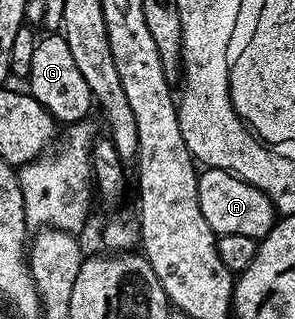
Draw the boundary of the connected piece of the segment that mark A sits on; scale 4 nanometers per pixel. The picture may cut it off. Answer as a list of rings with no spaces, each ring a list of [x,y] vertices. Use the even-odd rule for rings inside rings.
[[[209,167],[199,172],[198,205],[202,205],[202,217],[217,237],[226,233],[243,233],[245,237],[259,241],[268,236],[278,221],[277,209],[268,195],[220,167]]]

